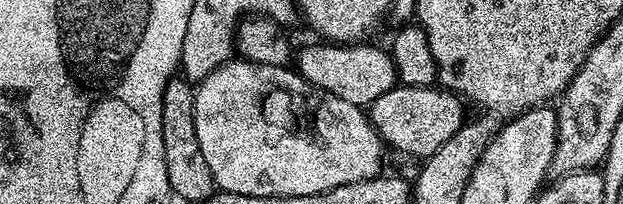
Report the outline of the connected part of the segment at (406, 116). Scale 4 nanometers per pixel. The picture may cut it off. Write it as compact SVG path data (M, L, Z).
M397 85L386 93L382 93L382 97L378 97L370 104L370 118L380 138L391 150L393 147L404 155L417 155L417 160L423 161L433 155L446 141L450 141L454 133L458 133L458 129L464 126L466 122L464 107L466 108L465 100L455 91L441 89L436 85L431 87Z

